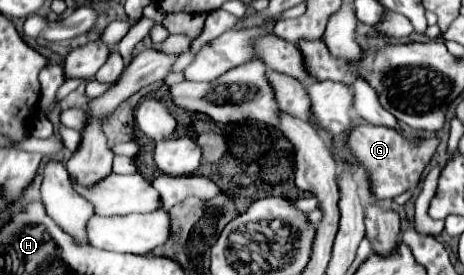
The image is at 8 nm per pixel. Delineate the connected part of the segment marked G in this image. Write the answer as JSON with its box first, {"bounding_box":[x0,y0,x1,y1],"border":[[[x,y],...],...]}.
{"bounding_box":[347,125,439,199],"border":[[[355,125],[347,133],[347,147],[355,159],[357,165],[365,167],[367,179],[369,179],[369,191],[375,199],[393,199],[401,195],[407,189],[413,189],[419,183],[419,175],[423,173],[425,165],[429,163],[431,155],[435,153],[439,145],[439,139],[429,137],[421,139],[419,145],[413,145],[409,139],[399,135],[397,131],[391,131],[387,127],[375,127],[375,125]]]}

